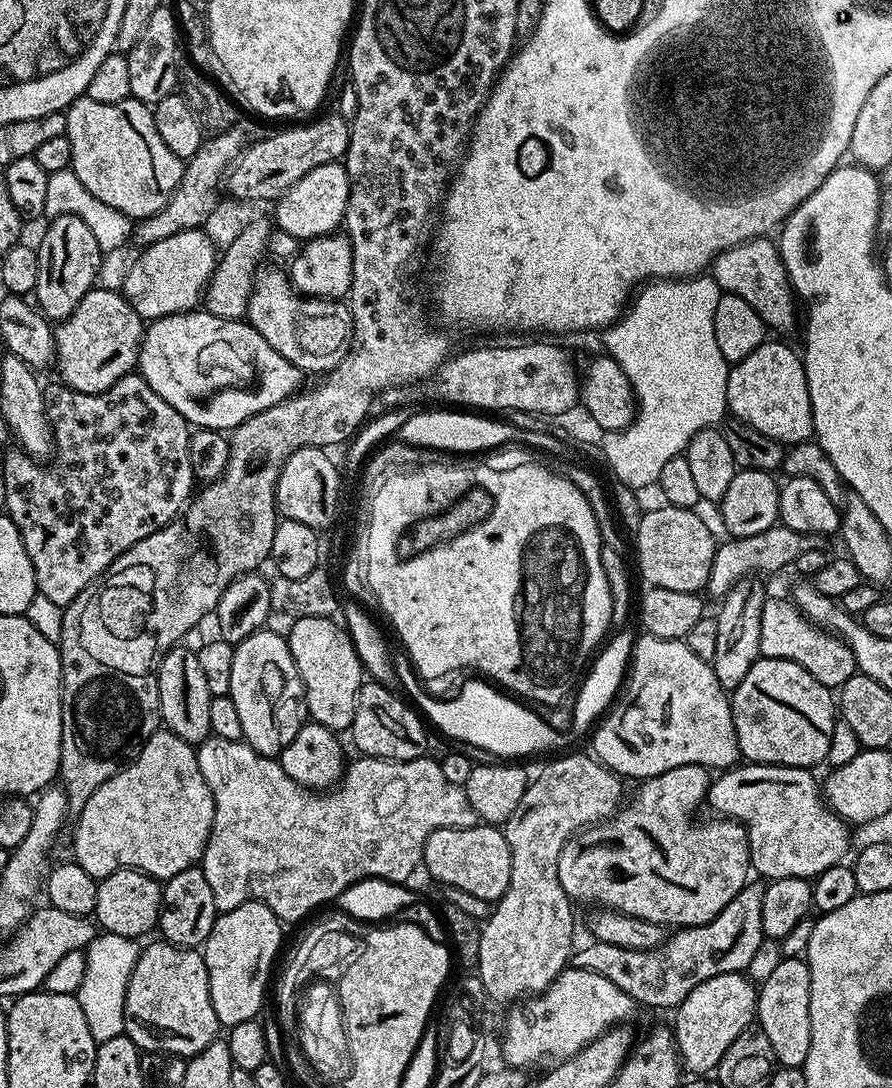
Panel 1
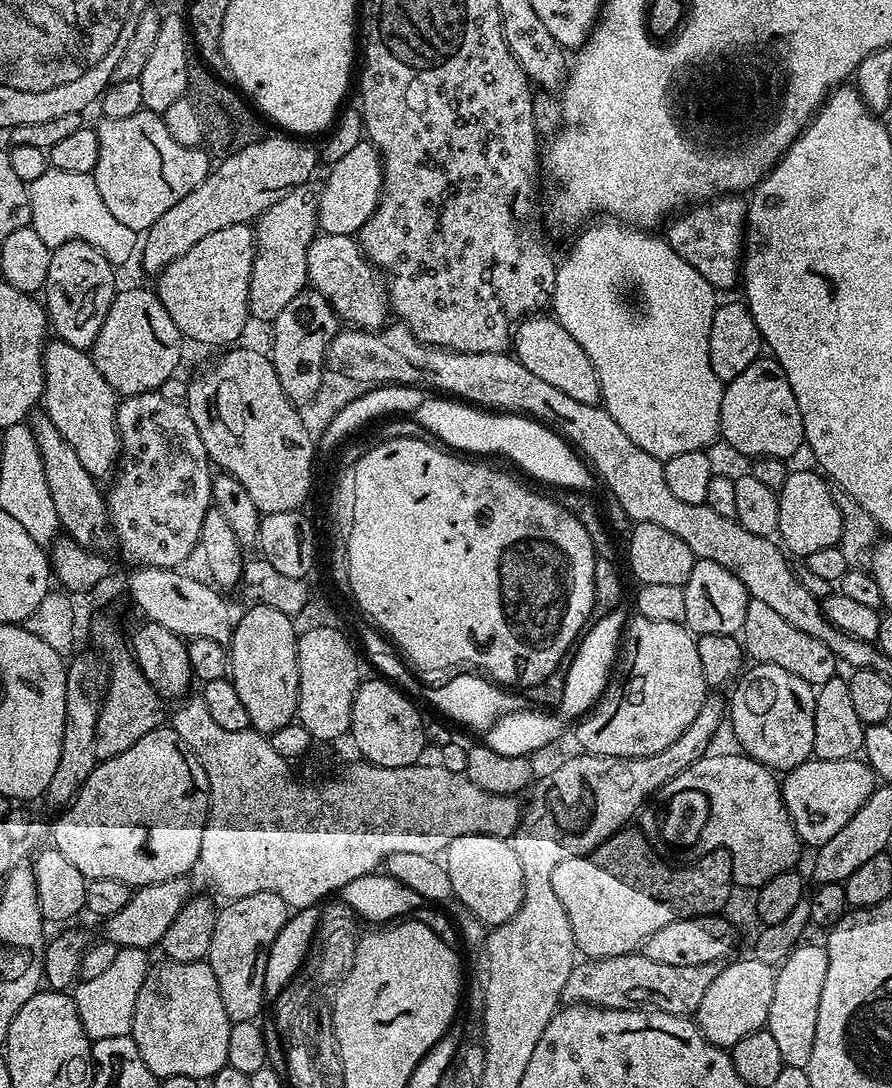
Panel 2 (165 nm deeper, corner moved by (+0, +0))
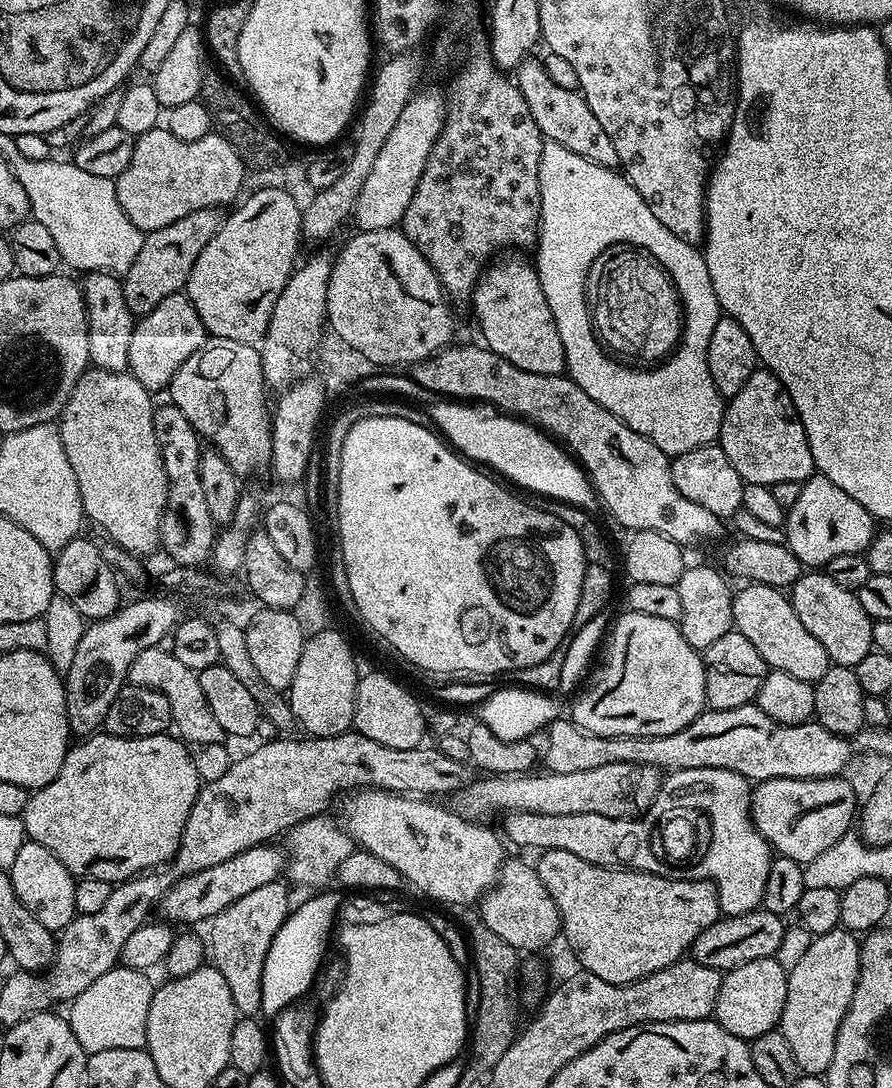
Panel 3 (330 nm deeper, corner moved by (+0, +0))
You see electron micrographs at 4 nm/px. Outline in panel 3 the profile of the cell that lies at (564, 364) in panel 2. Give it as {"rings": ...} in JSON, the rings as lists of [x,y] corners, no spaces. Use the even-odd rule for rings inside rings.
{"rings":[[[504,254],[489,263],[481,271],[480,281],[472,292],[470,307],[476,311],[476,320],[484,335],[483,343],[494,354],[506,358],[506,362],[514,362],[518,370],[561,375],[566,354],[562,350],[562,338],[558,338],[558,326],[554,326],[554,314],[550,314],[535,267],[516,256],[519,255]]]}

